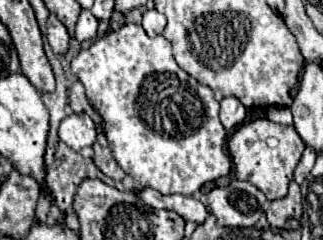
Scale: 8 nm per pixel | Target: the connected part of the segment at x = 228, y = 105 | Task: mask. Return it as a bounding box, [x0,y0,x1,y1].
[219,96,247,132]

